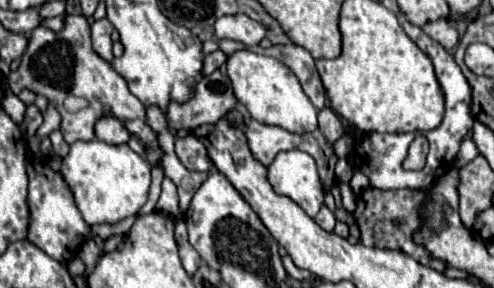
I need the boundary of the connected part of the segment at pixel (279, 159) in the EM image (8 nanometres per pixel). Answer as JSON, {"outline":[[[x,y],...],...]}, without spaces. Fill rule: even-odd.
{"outline":[[[302,150],[280,152],[268,166],[268,180],[278,194],[292,198],[308,216],[316,216],[324,202],[324,188],[316,162]]]}

